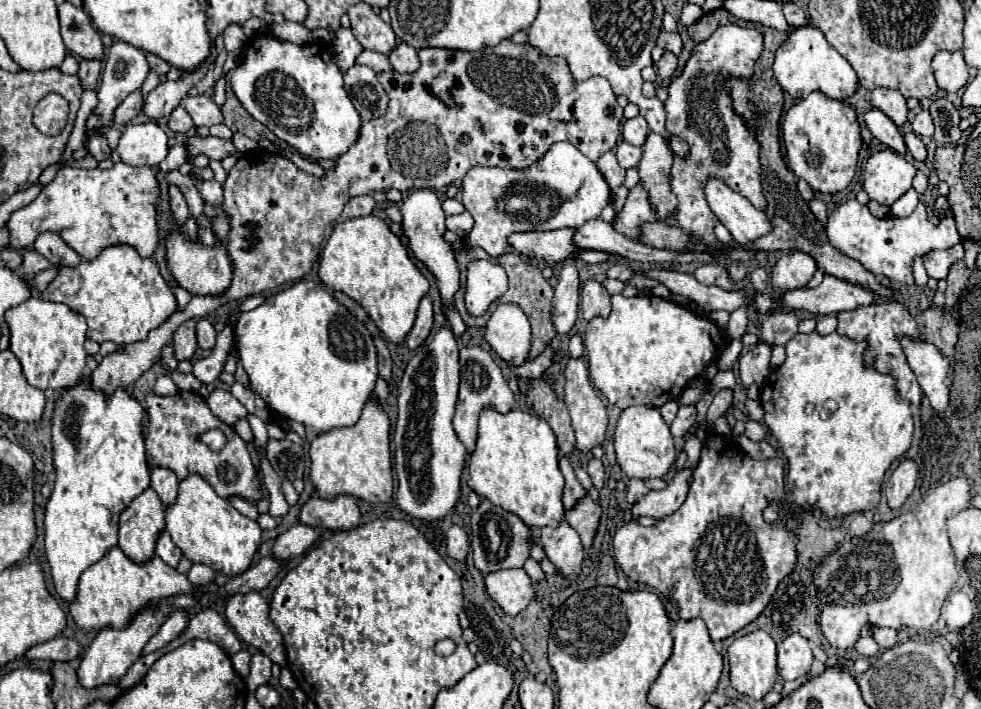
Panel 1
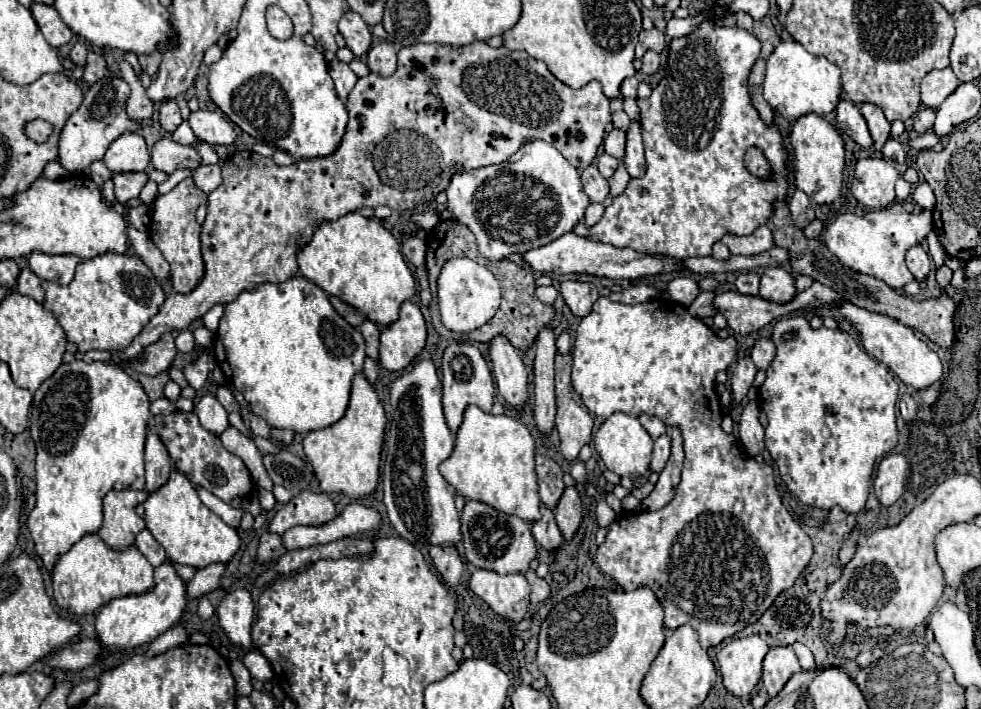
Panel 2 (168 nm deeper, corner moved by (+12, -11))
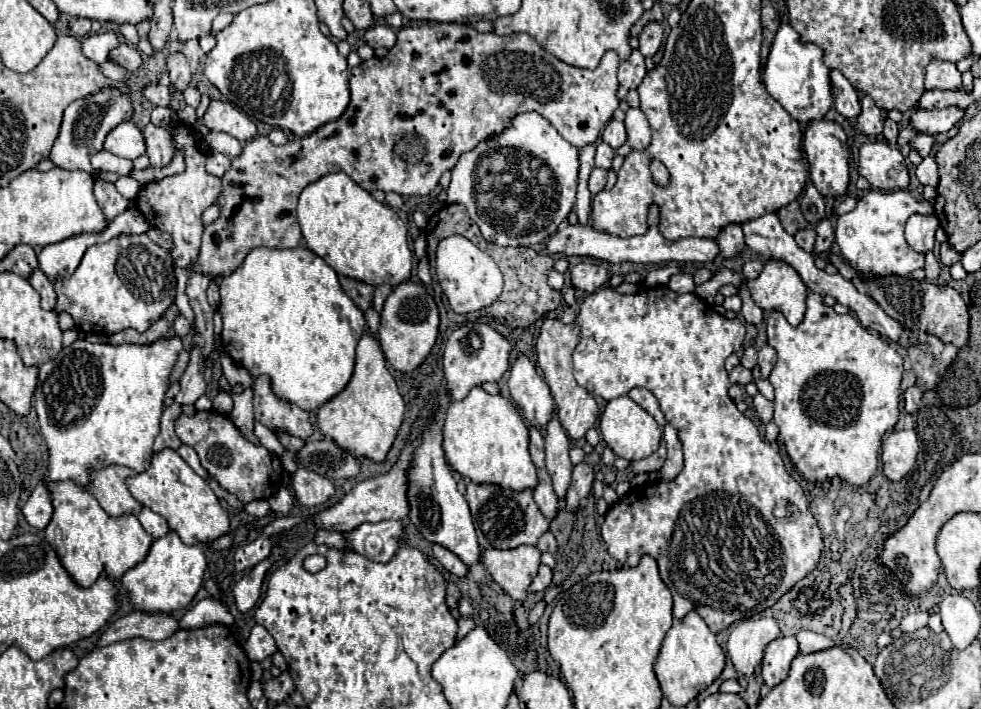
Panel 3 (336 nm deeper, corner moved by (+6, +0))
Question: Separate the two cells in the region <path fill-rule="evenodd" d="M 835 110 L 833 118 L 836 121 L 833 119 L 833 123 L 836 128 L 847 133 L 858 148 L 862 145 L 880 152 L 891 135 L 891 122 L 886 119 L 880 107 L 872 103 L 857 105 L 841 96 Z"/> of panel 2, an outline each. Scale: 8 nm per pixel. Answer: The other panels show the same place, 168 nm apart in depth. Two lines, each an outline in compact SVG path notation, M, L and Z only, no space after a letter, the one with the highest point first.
M841 96L840 101L836 104L836 112L833 114L834 125L841 132L847 133L855 143L857 147L869 147L874 149L872 137L868 130L868 124L860 112L860 105L854 104L852 100L844 99Z
M872 103L860 105L860 112L868 124L868 130L872 137L874 151L880 152L881 147L890 137L891 122L889 122L882 109Z

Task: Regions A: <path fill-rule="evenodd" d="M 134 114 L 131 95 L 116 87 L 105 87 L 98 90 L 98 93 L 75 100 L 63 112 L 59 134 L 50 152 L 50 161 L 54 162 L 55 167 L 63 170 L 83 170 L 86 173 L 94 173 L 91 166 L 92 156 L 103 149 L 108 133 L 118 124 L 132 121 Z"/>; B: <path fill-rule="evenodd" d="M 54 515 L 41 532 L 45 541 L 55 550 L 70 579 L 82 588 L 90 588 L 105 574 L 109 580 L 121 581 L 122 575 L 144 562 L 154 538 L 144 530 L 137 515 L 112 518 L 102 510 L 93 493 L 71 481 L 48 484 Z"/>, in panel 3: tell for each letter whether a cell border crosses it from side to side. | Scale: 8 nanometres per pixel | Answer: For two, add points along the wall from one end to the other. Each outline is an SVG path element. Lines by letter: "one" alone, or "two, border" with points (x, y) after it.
A: one
B: one

